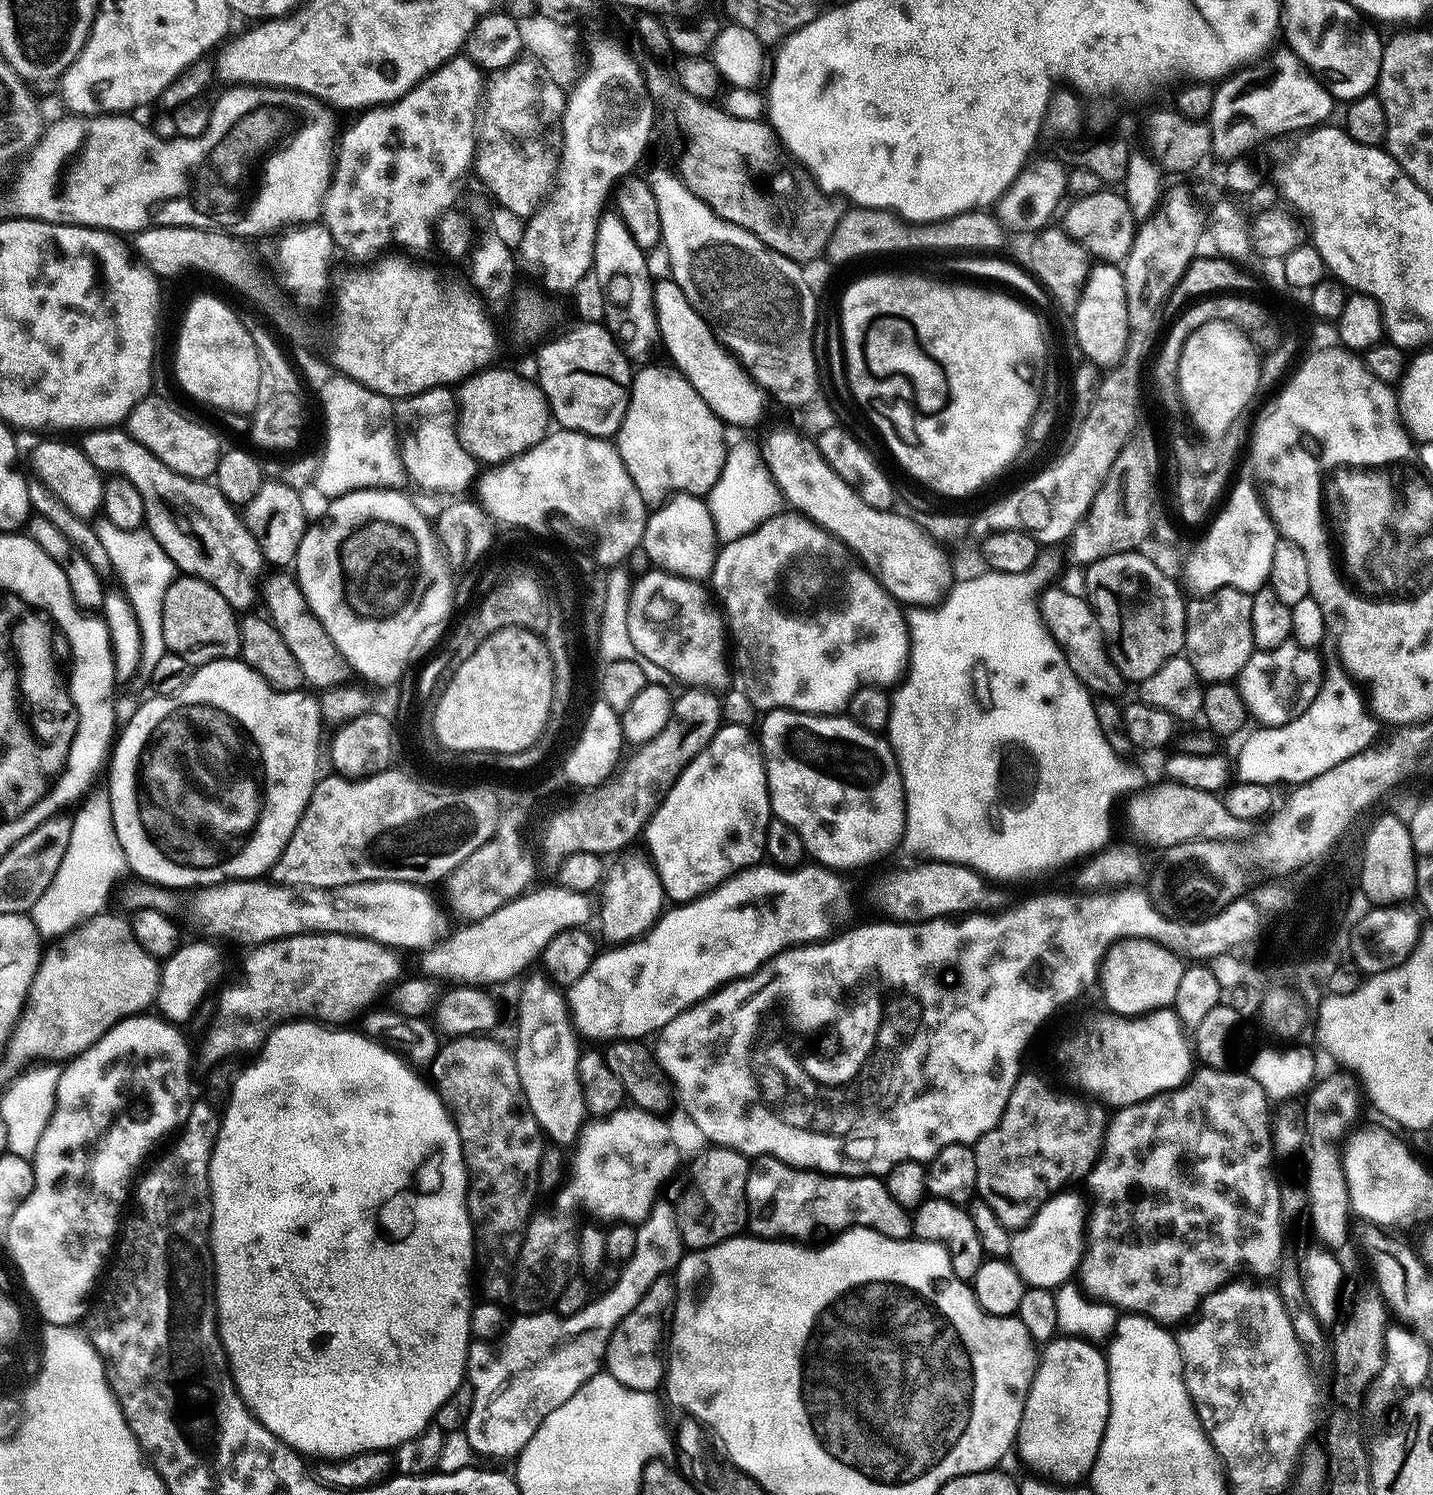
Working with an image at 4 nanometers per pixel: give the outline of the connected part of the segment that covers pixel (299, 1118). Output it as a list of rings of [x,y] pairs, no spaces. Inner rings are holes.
[[[297,1018],[285,1022],[268,1035],[259,1049],[256,1061],[239,1077],[232,1081],[232,1091],[228,1093],[228,1103],[223,1105],[220,1117],[220,1129],[216,1135],[216,1142],[212,1146],[212,1157],[208,1167],[208,1186],[212,1189],[212,1230],[210,1243],[212,1246],[212,1266],[216,1277],[216,1318],[220,1330],[220,1340],[224,1343],[224,1353],[228,1355],[228,1367],[232,1373],[232,1381],[236,1383],[240,1397],[248,1404],[248,1409],[285,1444],[311,1458],[327,1458],[329,1460],[342,1460],[346,1456],[353,1456],[359,1452],[370,1450],[394,1450],[402,1442],[414,1438],[420,1431],[436,1418],[436,1412],[458,1390],[458,1386],[465,1383],[468,1366],[468,1350],[473,1339],[470,1330],[472,1317],[472,1288],[474,1292],[474,1261],[476,1258],[476,1241],[474,1239],[474,1225],[468,1217],[468,1166],[464,1163],[464,1151],[456,1123],[452,1120],[452,1113],[444,1106],[440,1093],[427,1079],[419,1076],[417,1069],[399,1051],[391,1047],[373,1043],[367,1035],[356,1036],[352,1032],[339,1032],[339,1027],[325,1027],[323,1023],[312,1018]]]

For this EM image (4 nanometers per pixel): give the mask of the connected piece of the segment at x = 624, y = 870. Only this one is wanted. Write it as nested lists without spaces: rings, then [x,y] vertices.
[[[647,859],[624,860],[616,869],[605,875],[602,885],[604,897],[598,900],[598,922],[600,932],[612,946],[630,944],[649,932],[666,908],[664,887],[656,869]]]

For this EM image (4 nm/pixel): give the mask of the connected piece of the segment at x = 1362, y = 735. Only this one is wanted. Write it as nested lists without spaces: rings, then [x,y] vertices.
[[[1336,666],[1333,672],[1331,669],[1325,675],[1324,684],[1315,698],[1305,703],[1298,718],[1277,728],[1260,726],[1257,732],[1249,731],[1243,737],[1244,745],[1236,760],[1234,756],[1234,772],[1235,775],[1237,772],[1239,782],[1299,786],[1318,778],[1318,774],[1326,774],[1326,770],[1338,766],[1338,762],[1346,762],[1346,758],[1372,745],[1377,739],[1378,720],[1370,711],[1362,692],[1360,697],[1359,690],[1361,692],[1357,681],[1343,667]]]

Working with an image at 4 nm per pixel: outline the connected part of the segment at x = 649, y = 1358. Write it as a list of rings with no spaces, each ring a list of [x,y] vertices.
[[[671,1275],[660,1276],[638,1306],[618,1322],[604,1355],[606,1372],[630,1390],[655,1393],[661,1387],[666,1363],[666,1325],[670,1320],[672,1305],[676,1302],[676,1282]]]

